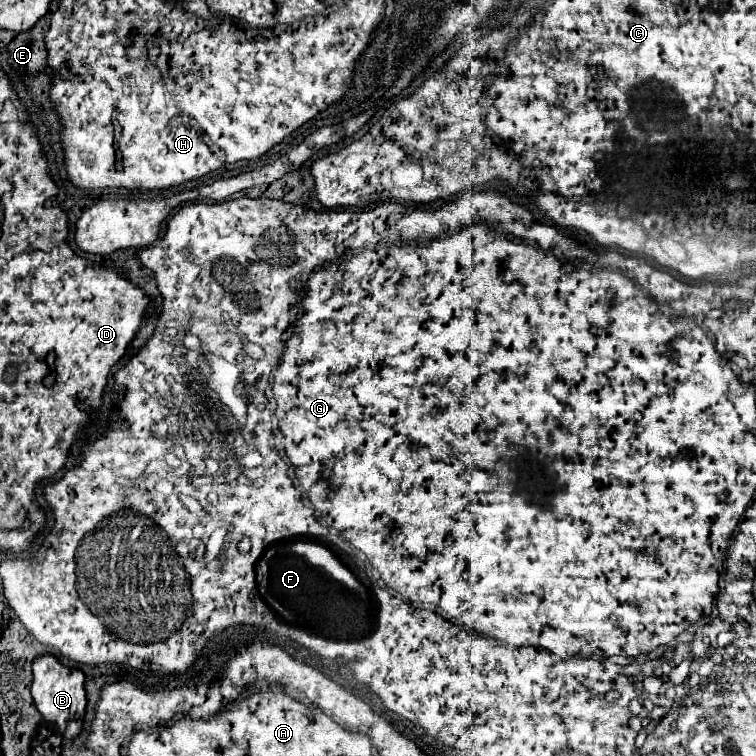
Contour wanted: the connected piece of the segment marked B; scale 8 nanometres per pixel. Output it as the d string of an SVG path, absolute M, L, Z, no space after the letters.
M41 654L33 660L33 684L31 694L35 700L37 710L43 714L47 722L51 722L65 738L75 738L83 726L85 714L85 690L83 690L85 676L77 668L63 666L55 656Z

